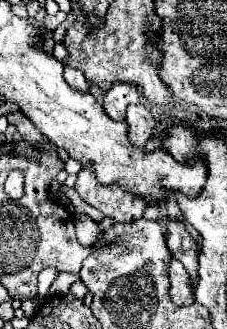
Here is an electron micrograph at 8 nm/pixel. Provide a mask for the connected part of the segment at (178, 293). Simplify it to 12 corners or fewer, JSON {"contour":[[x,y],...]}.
{"contour":[[169,264],[169,292],[177,306],[195,302],[193,286],[183,264]]}

